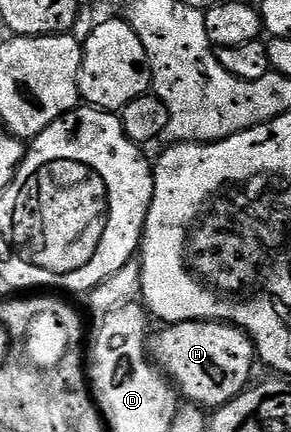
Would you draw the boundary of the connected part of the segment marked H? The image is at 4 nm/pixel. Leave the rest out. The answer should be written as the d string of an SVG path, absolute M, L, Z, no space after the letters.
M196 321L172 323L162 329L158 362L184 400L192 399L203 407L218 409L247 390L252 382L251 370L257 364L257 348L242 327L218 321Z

